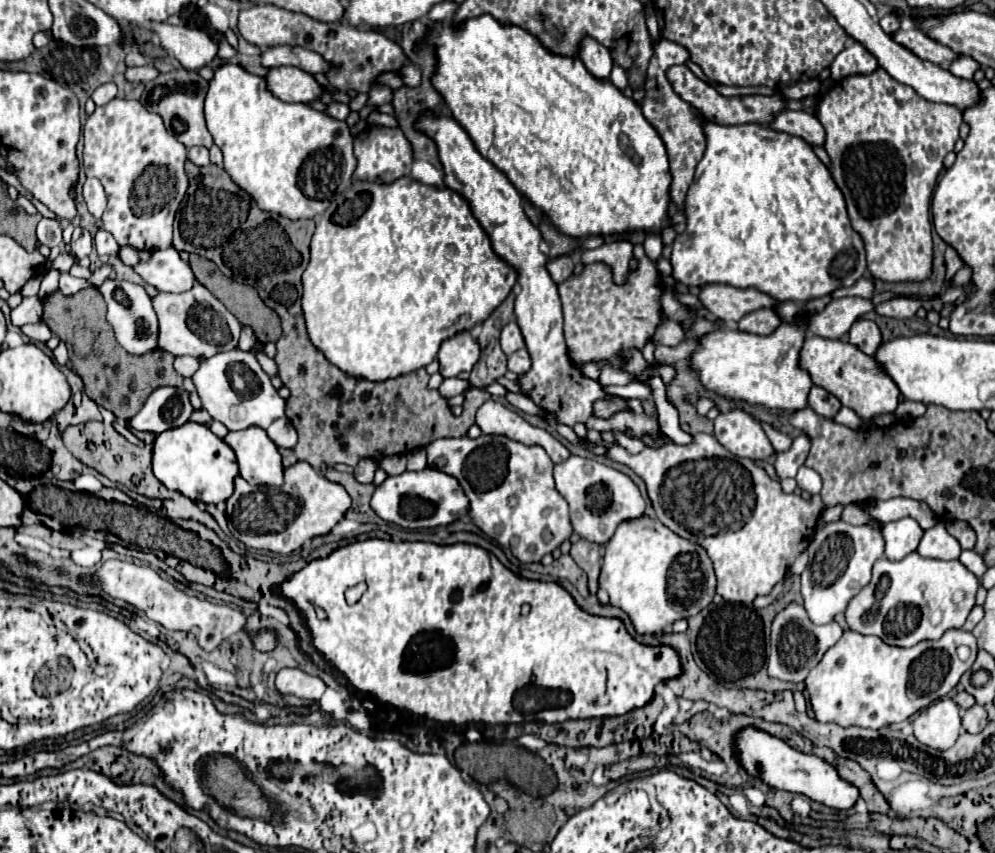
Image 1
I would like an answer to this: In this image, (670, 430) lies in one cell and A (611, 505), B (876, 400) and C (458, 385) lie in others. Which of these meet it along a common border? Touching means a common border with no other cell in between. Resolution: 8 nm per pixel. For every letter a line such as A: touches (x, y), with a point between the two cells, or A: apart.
A: apart
B: apart
C: apart

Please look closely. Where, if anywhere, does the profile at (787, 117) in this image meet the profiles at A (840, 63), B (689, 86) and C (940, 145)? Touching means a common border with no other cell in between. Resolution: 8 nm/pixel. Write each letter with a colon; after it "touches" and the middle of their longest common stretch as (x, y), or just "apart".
A: apart
B: touches (777, 115)
C: touches (822, 127)

